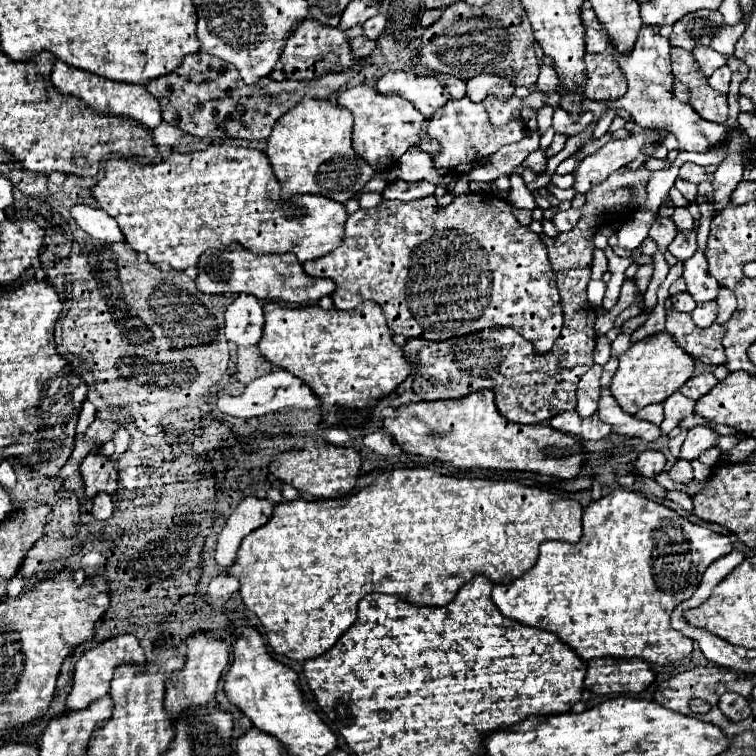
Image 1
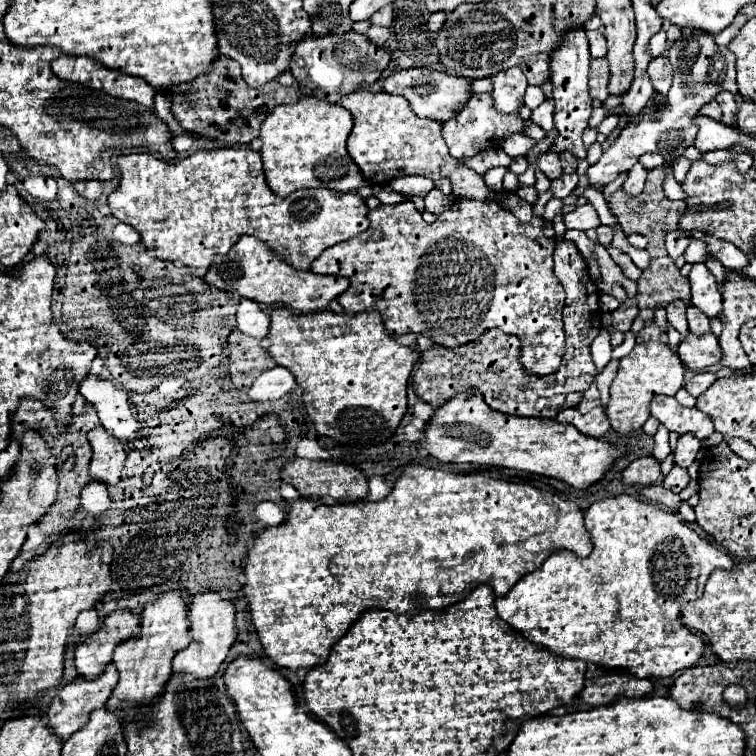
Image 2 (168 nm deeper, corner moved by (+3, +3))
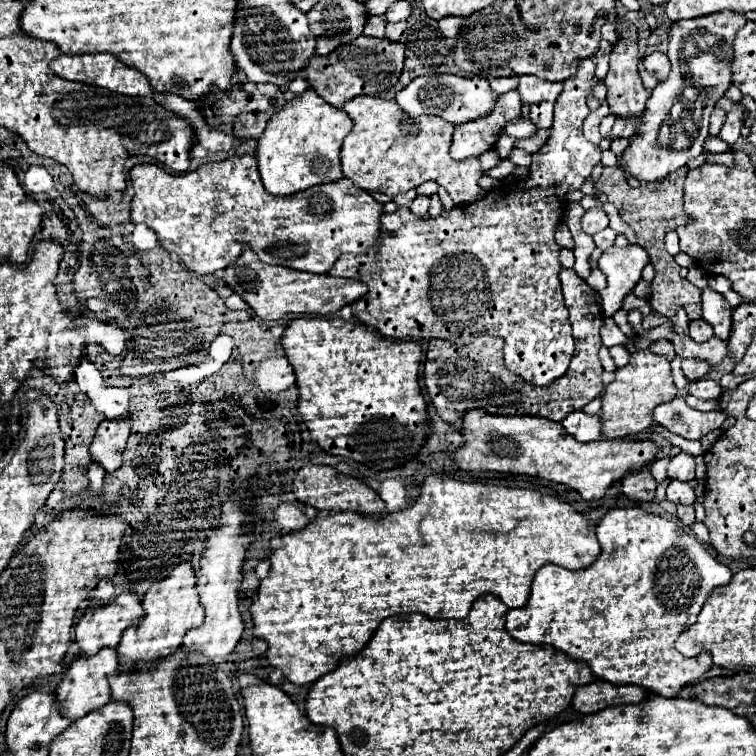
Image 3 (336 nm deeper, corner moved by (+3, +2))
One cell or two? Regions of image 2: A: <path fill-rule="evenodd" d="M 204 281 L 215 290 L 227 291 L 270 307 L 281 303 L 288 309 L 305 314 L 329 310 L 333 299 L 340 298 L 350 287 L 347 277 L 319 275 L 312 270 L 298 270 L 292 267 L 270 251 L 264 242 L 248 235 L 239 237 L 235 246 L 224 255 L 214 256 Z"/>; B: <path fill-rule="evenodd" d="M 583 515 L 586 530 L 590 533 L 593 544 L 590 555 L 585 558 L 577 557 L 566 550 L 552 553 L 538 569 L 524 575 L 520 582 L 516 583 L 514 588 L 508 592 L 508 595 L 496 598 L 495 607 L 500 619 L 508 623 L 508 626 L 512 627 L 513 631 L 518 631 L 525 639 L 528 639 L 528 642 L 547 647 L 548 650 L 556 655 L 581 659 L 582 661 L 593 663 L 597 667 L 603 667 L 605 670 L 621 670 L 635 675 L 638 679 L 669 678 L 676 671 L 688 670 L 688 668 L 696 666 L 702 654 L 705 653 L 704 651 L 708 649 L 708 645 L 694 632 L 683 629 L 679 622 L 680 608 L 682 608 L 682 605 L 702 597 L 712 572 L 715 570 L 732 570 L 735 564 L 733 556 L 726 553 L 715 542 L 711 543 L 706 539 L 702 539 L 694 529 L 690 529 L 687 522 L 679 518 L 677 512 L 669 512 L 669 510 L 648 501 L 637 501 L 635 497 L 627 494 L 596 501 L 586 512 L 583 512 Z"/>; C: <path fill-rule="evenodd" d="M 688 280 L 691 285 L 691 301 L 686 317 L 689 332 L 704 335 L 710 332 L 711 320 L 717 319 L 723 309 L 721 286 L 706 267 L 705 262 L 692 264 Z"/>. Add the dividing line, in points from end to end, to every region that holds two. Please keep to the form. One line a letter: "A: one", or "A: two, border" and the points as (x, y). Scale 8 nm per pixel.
A: one
B: one
C: two, border (691, 303), (701, 310), (710, 320)

